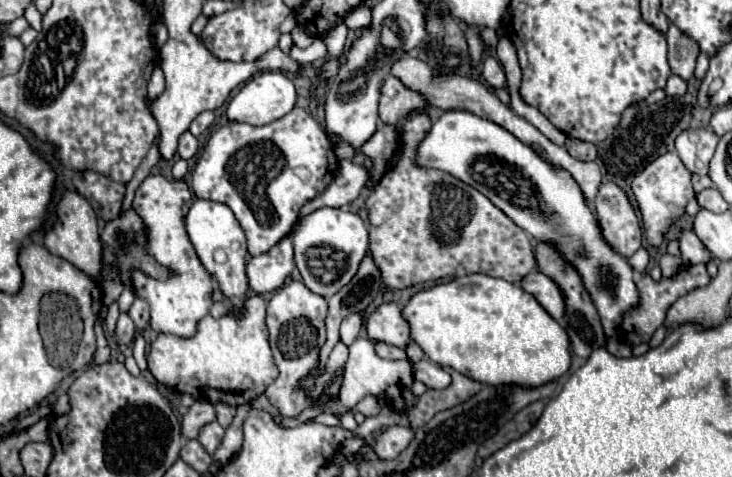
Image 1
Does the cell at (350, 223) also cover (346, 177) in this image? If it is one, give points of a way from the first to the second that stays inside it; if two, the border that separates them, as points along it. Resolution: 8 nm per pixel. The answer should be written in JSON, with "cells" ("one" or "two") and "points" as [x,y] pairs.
{"cells":"two","points":[[299,217],[306,216],[307,214],[313,212],[313,210],[317,210],[317,208],[322,208],[325,206],[335,208],[347,208]]}

